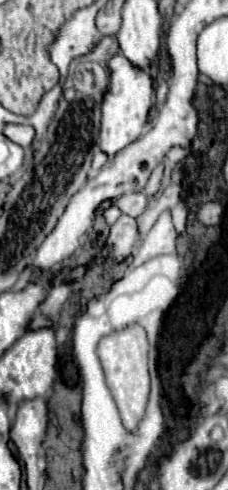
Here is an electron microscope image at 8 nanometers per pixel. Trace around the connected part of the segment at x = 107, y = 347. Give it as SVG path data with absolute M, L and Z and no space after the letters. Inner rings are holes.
M131 325L123 331L115 331L99 341L99 359L107 377L107 385L119 407L123 425L133 431L145 415L149 399L149 371L147 371L147 335L141 325Z

